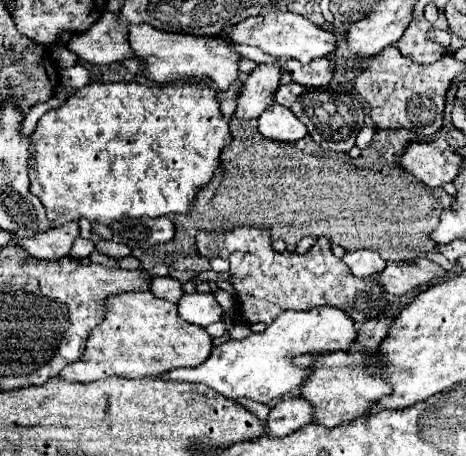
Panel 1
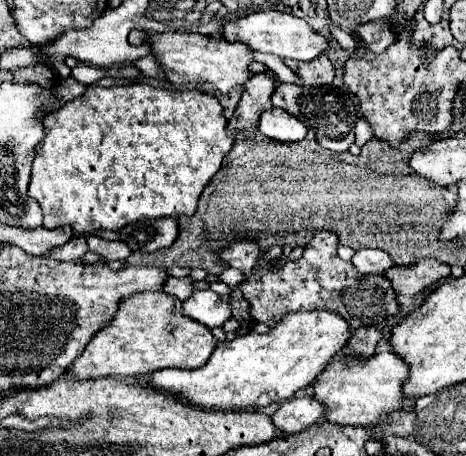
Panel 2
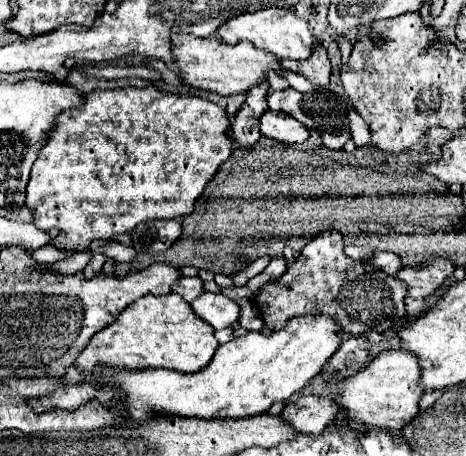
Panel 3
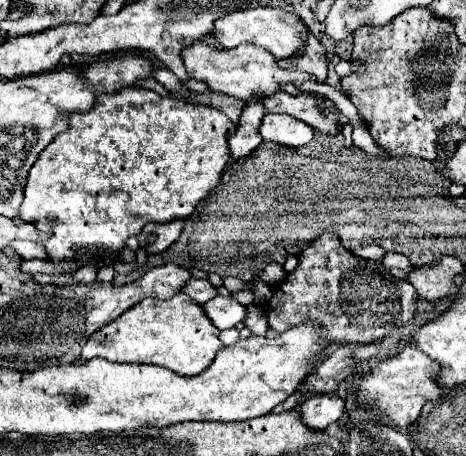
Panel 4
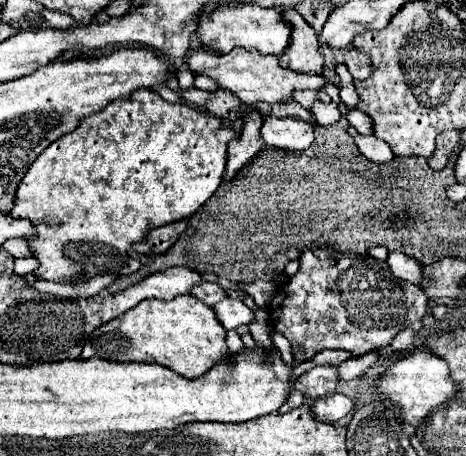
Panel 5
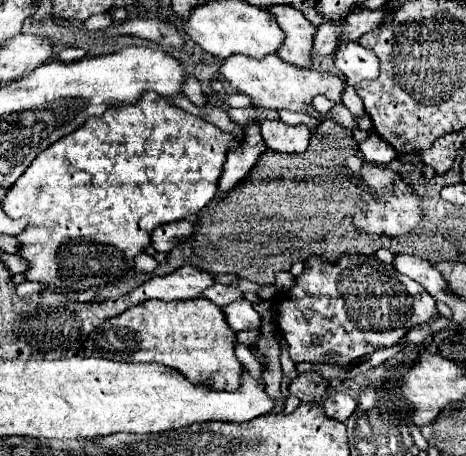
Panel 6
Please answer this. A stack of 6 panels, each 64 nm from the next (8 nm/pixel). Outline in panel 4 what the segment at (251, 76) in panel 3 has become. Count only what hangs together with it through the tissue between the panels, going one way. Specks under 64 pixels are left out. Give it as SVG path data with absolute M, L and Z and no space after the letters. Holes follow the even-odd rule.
M194 42L182 50L182 60L190 78L206 82L206 86L212 92L228 94L244 102L248 102L254 96L254 92L262 96L270 96L280 90L280 84L286 84L286 82L302 84L306 80L312 80L312 76L304 76L304 72L288 72L280 68L278 60L268 50L256 44L240 44L230 50L220 50L206 42Z

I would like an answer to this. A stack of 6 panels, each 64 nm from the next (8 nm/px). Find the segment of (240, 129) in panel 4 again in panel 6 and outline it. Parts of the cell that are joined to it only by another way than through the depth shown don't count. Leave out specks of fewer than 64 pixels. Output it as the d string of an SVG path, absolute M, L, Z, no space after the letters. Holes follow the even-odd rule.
M248 124L248 128L244 128L244 138L242 138L240 146L236 146L236 148L232 148L232 152L228 152L218 188L222 192L228 192L230 188L234 188L250 172L250 168L256 164L258 156L264 150L266 150L266 144L260 136L260 126Z

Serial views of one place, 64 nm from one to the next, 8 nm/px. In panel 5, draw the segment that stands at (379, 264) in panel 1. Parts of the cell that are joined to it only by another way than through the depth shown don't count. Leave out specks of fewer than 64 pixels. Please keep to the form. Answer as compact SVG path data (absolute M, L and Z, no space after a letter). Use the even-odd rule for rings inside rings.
M390 252L386 262L396 278L412 282L412 284L418 284L422 280L422 266L414 258L410 258L402 252Z

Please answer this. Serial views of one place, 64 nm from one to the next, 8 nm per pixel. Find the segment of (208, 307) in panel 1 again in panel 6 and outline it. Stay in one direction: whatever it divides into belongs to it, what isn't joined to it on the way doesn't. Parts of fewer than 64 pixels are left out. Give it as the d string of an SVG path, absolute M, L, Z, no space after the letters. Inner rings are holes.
M244 298L234 300L222 308L226 316L226 324L238 332L244 328L260 328L260 314L252 308L252 304Z

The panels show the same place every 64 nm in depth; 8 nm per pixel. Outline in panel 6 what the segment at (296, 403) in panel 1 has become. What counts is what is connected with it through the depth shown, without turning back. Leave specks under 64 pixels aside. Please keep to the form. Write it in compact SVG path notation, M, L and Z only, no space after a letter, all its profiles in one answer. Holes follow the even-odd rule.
M334 392L334 394L330 394L326 400L322 400L320 406L322 406L322 410L324 410L324 414L328 418L340 420L340 422L348 420L350 414L356 410L354 398L348 396L346 392Z

